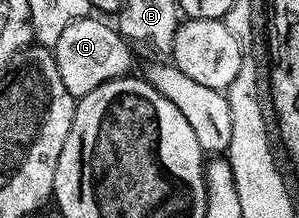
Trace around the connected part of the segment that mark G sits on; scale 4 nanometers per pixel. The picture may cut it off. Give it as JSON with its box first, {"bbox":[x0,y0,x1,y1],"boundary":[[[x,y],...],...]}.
{"bbox":[54,17,133,96],"boundary":[[[87,17],[75,20],[62,31],[54,54],[58,73],[62,73],[62,81],[66,89],[74,96],[82,96],[98,89],[111,79],[121,78],[133,70],[130,43],[115,26],[107,27],[100,19]]]}

